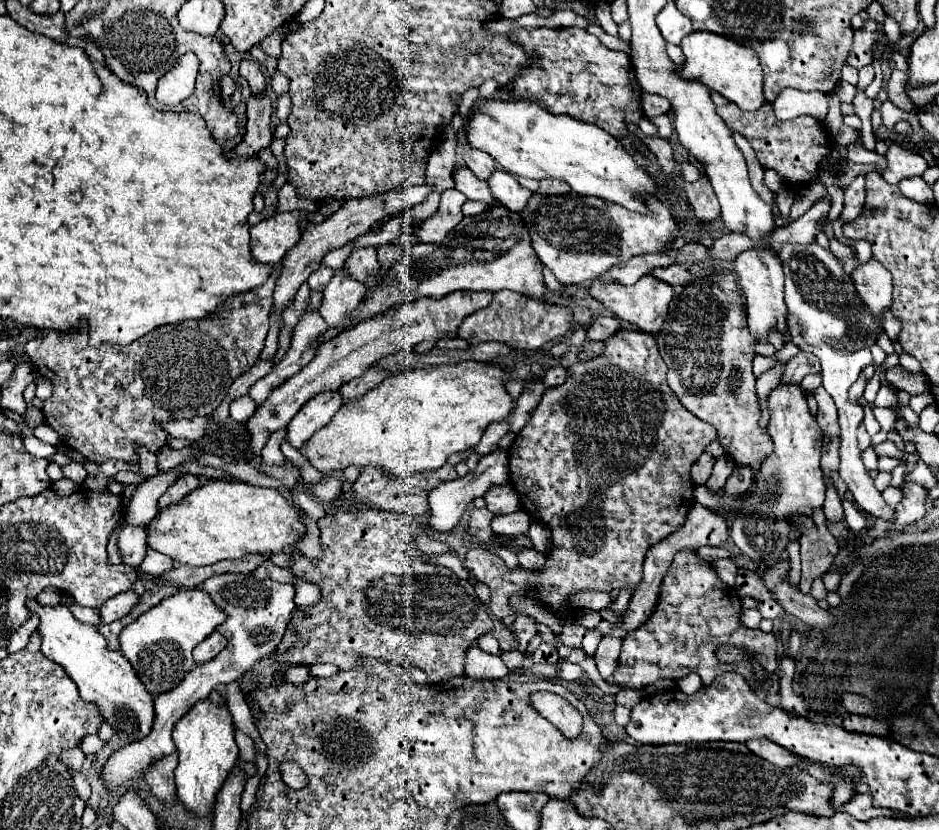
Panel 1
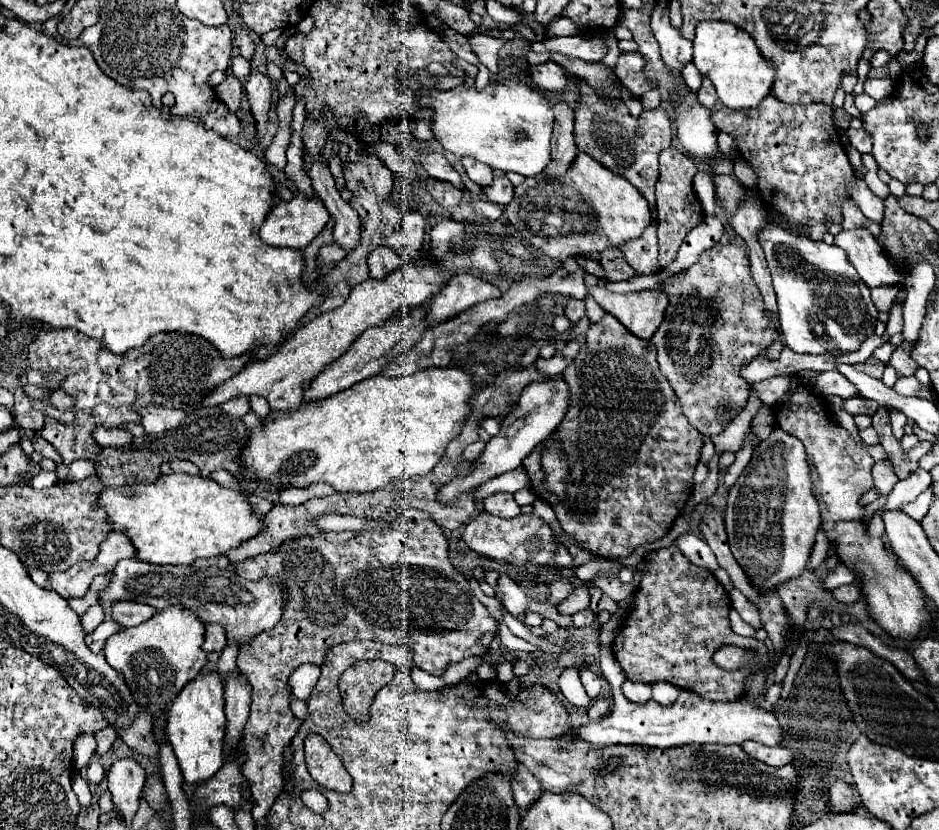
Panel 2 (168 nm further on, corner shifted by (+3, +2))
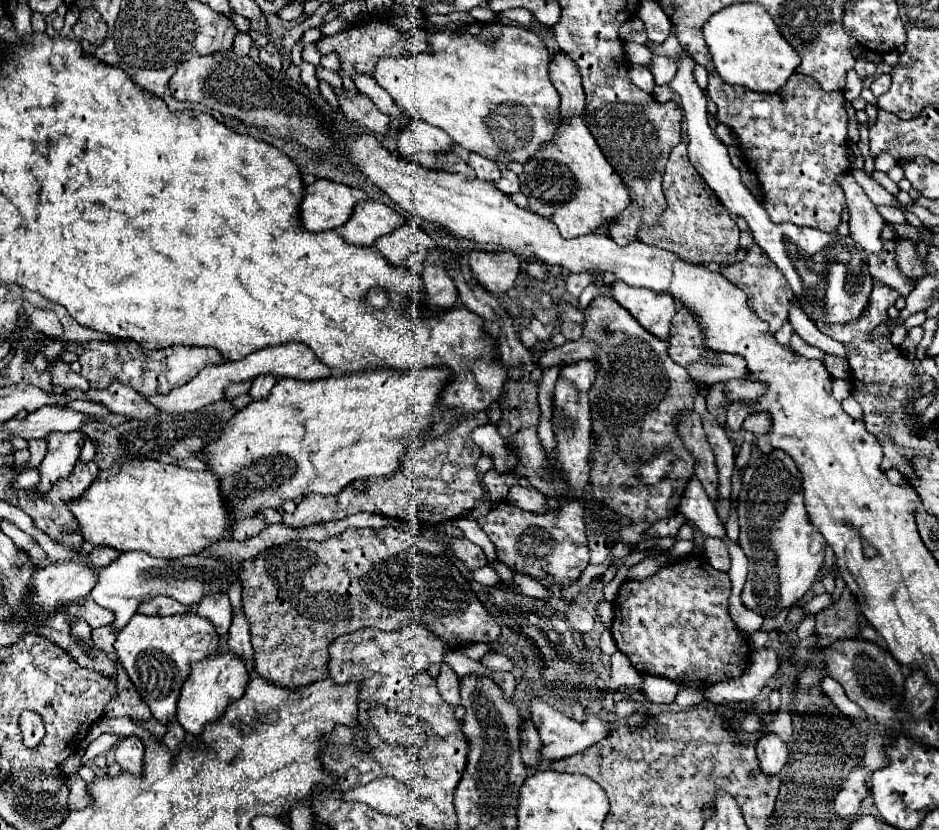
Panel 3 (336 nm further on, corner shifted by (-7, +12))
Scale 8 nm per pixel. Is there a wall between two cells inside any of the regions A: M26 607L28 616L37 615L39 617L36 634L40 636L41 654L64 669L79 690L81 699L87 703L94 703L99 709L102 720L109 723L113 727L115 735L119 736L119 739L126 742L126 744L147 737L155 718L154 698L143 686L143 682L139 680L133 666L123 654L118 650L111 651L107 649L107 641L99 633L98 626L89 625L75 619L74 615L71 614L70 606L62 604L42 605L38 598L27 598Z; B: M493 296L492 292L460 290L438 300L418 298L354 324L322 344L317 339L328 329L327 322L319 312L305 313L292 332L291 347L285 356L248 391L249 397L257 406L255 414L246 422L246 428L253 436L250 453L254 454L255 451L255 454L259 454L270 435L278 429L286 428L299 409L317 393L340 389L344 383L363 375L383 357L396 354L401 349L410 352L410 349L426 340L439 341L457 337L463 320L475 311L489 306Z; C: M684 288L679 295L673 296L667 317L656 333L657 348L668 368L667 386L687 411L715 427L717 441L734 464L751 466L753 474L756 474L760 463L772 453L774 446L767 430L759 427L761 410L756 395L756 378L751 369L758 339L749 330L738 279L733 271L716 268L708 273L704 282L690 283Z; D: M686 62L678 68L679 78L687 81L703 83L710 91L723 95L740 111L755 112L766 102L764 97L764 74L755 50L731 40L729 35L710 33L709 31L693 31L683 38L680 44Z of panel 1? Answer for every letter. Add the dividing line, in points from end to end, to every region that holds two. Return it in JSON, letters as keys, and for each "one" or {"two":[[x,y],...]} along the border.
{"A":"one","B":{"two":[[319,344],[312,358],[296,373],[279,384],[257,408]]},"C":"one","D":"one"}

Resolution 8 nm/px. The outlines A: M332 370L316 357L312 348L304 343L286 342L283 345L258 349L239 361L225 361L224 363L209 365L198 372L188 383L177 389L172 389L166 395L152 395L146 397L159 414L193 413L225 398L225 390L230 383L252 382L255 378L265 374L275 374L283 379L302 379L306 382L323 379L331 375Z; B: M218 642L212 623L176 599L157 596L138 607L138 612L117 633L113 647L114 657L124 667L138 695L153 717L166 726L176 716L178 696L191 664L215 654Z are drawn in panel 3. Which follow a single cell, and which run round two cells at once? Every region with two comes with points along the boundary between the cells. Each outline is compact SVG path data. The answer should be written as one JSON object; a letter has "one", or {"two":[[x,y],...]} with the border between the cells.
{"A":"one","B":{"two":[[191,611],[173,615],[151,615],[138,612]]}}

